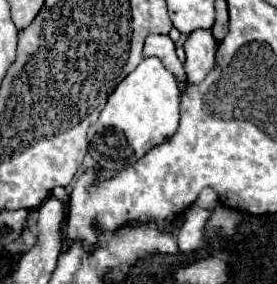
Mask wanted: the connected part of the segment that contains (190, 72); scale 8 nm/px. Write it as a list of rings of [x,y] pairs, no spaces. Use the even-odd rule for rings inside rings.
[[[197,30],[187,36],[183,48],[187,54],[185,72],[191,84],[199,84],[211,72],[215,64],[217,46],[219,42],[215,40],[211,30]]]

